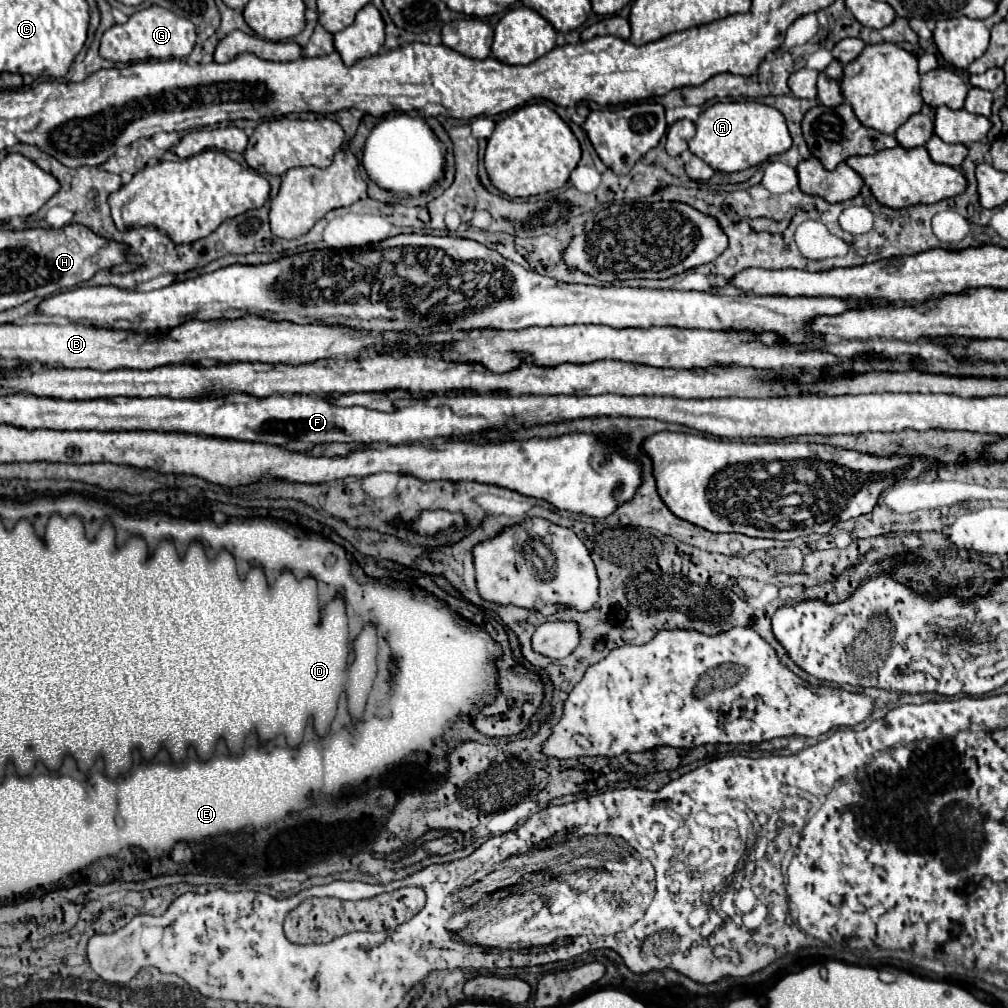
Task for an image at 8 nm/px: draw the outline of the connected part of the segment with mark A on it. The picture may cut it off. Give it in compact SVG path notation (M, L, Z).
M759 102L713 104L699 114L697 134L689 140L689 150L719 172L739 172L763 164L769 156L791 148L791 134L779 110Z

